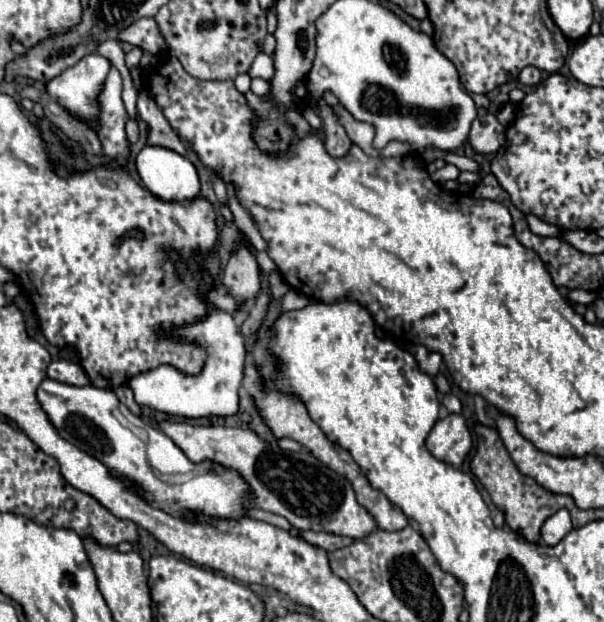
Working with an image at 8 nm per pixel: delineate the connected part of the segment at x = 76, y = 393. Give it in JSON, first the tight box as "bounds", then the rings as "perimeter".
{"bounds":[37,379,249,519],"perimeter":[[[45,379],[37,389],[37,399],[63,439],[99,459],[113,475],[131,479],[145,491],[145,499],[155,503],[155,507],[163,507],[163,511],[171,511],[171,515],[183,515],[187,519],[193,519],[195,513],[211,517],[245,515],[249,487],[237,471],[225,467],[223,473],[223,467],[211,461],[191,463],[163,431],[153,429],[127,411],[113,391],[103,391],[91,385],[71,387]]]}

